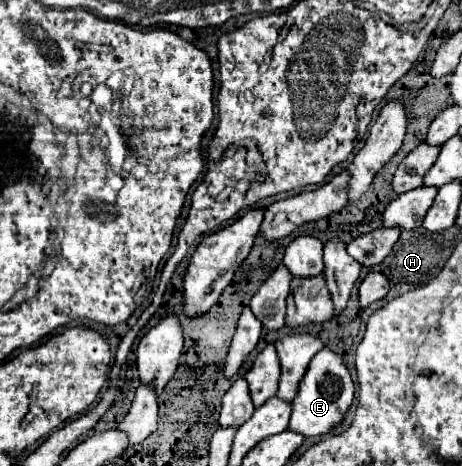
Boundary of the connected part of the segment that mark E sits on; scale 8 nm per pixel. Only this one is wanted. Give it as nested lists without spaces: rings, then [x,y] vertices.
[[[322,348],[316,354],[316,358],[312,358],[304,382],[300,382],[300,394],[296,396],[296,402],[292,402],[292,416],[288,430],[298,432],[304,438],[328,434],[332,428],[344,422],[352,402],[354,402],[354,382],[348,368],[344,366],[344,360],[332,350]]]

